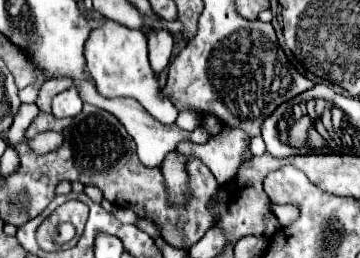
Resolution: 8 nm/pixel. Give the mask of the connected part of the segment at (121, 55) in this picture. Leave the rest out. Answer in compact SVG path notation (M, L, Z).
M104 19L102 27L90 31L84 43L84 57L88 63L88 73L96 83L96 89L104 97L132 97L142 103L142 107L160 123L172 125L178 117L178 109L170 99L160 95L158 79L148 63L146 35L140 29L128 29L112 19Z

